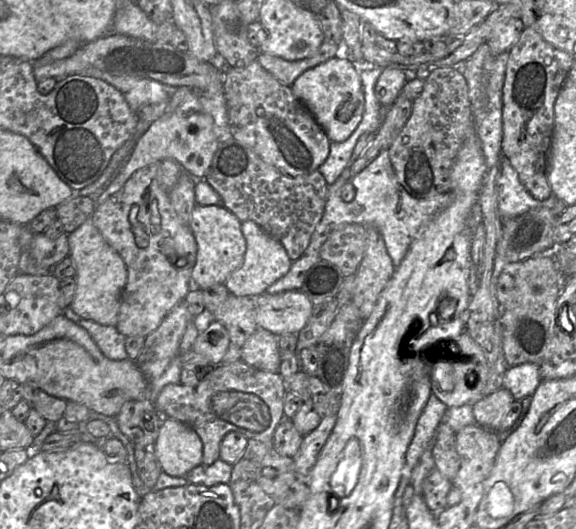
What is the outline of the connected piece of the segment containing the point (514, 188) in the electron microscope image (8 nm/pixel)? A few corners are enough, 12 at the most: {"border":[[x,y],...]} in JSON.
{"border":[[509,161],[499,163],[498,211],[513,218],[540,207],[552,209],[553,195],[535,199]]}

